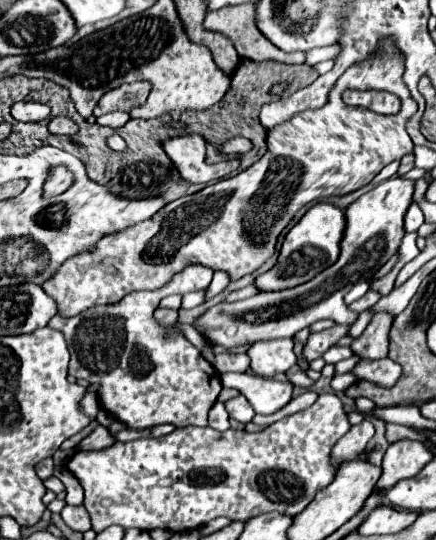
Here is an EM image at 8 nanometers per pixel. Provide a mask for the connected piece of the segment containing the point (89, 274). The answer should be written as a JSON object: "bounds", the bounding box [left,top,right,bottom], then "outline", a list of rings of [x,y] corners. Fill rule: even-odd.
{"bounds":[42,38,418,316],"outline":[[[386,38],[378,44],[378,50],[372,52],[370,60],[364,60],[364,64],[350,66],[334,84],[334,90],[330,90],[330,98],[326,106],[318,110],[304,110],[302,114],[296,114],[294,118],[286,120],[282,126],[274,126],[268,130],[266,154],[250,168],[242,170],[240,174],[232,178],[222,178],[214,184],[208,184],[198,194],[178,198],[170,204],[166,204],[158,214],[152,218],[138,222],[118,234],[104,236],[92,252],[78,254],[76,258],[66,260],[60,270],[42,286],[44,292],[56,300],[58,314],[62,316],[76,316],[82,310],[96,306],[96,304],[114,304],[122,300],[122,296],[134,292],[134,290],[158,290],[164,286],[176,272],[180,272],[186,264],[198,262],[204,266],[210,266],[212,270],[224,270],[230,274],[232,280],[254,272],[258,266],[266,262],[266,258],[274,252],[276,240],[286,228],[286,224],[294,218],[294,214],[308,202],[336,196],[336,194],[348,194],[352,190],[358,190],[366,186],[386,164],[400,160],[406,154],[414,152],[414,142],[410,140],[406,132],[408,118],[416,112],[418,104],[412,100],[404,80],[404,58],[402,52],[394,46],[394,40]],[[346,88],[356,90],[390,90],[396,94],[402,102],[402,108],[398,114],[376,114],[368,112],[362,106],[348,106],[342,102],[342,92]],[[290,166],[298,166],[298,172],[292,172]]]}

